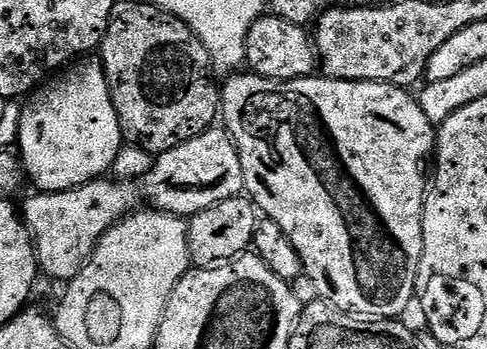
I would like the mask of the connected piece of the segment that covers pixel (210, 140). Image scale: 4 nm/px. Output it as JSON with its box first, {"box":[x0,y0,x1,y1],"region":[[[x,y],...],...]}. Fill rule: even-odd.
{"box":[22,128,245,284],"region":[[[212,128],[177,148],[166,150],[152,161],[150,172],[138,180],[107,181],[87,182],[76,190],[56,194],[35,192],[27,203],[22,203],[23,222],[35,243],[39,269],[46,277],[48,274],[60,284],[66,284],[78,276],[95,255],[99,241],[116,222],[122,222],[144,203],[164,214],[190,216],[221,200],[240,197],[245,190],[239,149],[223,128]]]}

